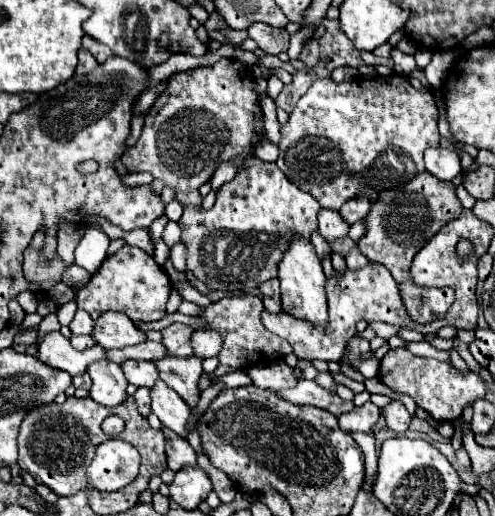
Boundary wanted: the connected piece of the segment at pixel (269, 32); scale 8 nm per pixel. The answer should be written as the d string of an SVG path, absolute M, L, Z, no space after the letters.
M252 24L248 28L248 36L258 44L260 50L272 56L286 52L290 44L290 34L284 28L270 28L268 24Z

